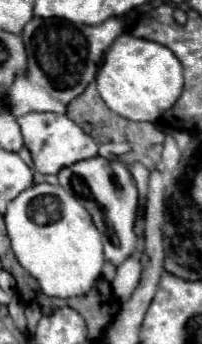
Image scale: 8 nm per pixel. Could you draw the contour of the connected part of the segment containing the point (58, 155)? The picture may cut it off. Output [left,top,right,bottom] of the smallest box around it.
[17,114,97,174]

